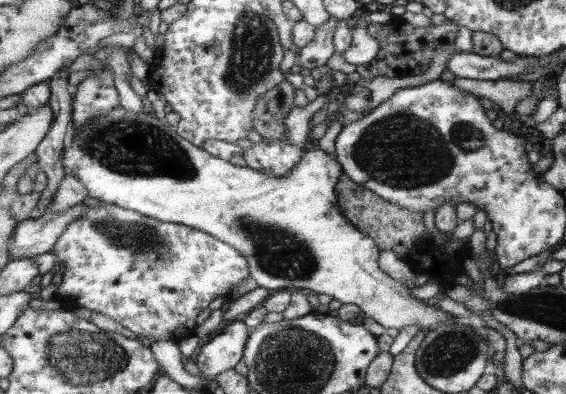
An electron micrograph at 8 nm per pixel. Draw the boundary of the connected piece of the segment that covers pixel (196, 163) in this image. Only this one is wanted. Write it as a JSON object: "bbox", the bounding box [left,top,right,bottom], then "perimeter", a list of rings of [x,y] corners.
{"bbox":[61,104,457,332],"perimeter":[[[119,104],[117,107],[113,107],[107,114],[99,113],[99,115],[95,115],[91,121],[83,123],[83,125],[77,127],[77,129],[75,129],[75,127],[67,129],[61,162],[63,162],[65,170],[69,170],[69,174],[72,174],[75,178],[79,178],[79,180],[85,184],[85,188],[87,188],[89,192],[88,196],[91,198],[97,198],[97,200],[102,200],[107,204],[126,207],[127,210],[134,210],[139,214],[147,215],[149,218],[155,218],[155,220],[161,222],[175,222],[184,224],[185,226],[195,227],[197,230],[207,231],[207,234],[212,234],[215,238],[222,239],[223,242],[230,243],[230,245],[235,247],[235,250],[238,250],[245,256],[247,262],[250,263],[251,278],[257,281],[259,287],[278,291],[300,291],[306,289],[317,295],[325,294],[343,304],[357,305],[366,317],[377,321],[385,329],[395,328],[401,331],[407,326],[417,324],[421,331],[427,330],[428,332],[431,329],[439,327],[441,324],[455,324],[457,318],[444,312],[435,305],[427,306],[423,301],[412,298],[410,296],[410,290],[406,288],[405,285],[390,278],[390,276],[382,270],[381,264],[378,262],[381,251],[377,243],[370,236],[363,234],[350,219],[346,218],[342,210],[339,209],[338,191],[335,184],[337,184],[339,178],[343,176],[343,168],[339,160],[337,160],[337,157],[323,151],[321,147],[319,147],[319,144],[315,142],[309,149],[303,150],[301,159],[299,159],[287,173],[275,177],[275,175],[271,176],[269,173],[258,171],[248,166],[237,166],[227,159],[214,156],[209,153],[209,151],[193,145],[193,143],[189,142],[186,138],[183,138],[182,135],[177,134],[175,129],[173,125],[169,123],[165,124],[165,120],[151,116],[151,112],[142,110],[135,114],[131,111],[127,111],[125,107],[121,107]]]}

